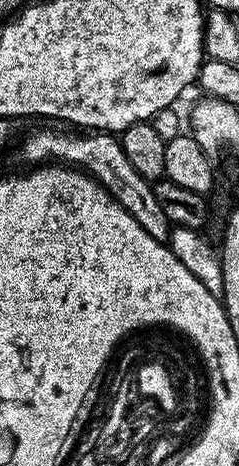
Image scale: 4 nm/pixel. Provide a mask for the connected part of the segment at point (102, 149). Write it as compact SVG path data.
M33 131L25 139L21 147L21 155L29 162L29 165L53 165L61 164L67 167L84 169L92 175L110 197L151 233L151 237L165 241L169 238L171 224L167 213L163 213L163 205L159 205L159 197L155 197L153 183L144 179L139 173L135 173L135 165L127 161L127 153L123 153L120 138L109 133L74 133L69 131Z

